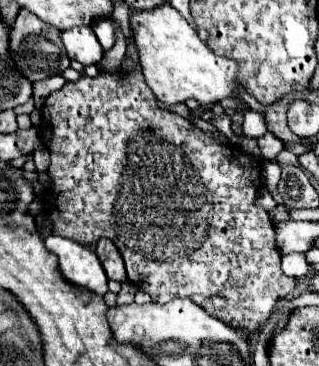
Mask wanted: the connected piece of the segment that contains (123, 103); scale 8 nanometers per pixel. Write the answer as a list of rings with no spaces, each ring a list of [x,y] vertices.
[[[129,39],[127,45],[127,55],[123,59],[123,67],[119,71],[107,73],[101,71],[97,77],[87,77],[81,75],[79,81],[75,83],[65,83],[63,89],[53,91],[43,109],[41,109],[41,125],[39,133],[45,143],[45,147],[51,153],[51,165],[49,165],[49,179],[51,179],[50,194],[47,194],[45,202],[49,204],[49,221],[53,223],[53,235],[61,235],[67,239],[73,239],[81,245],[95,245],[99,239],[107,237],[111,239],[127,267],[127,279],[141,291],[149,293],[155,303],[167,303],[177,297],[191,297],[199,307],[203,307],[209,315],[217,317],[219,321],[231,325],[231,327],[241,327],[241,331],[251,337],[273,313],[275,305],[285,299],[301,279],[289,277],[281,269],[281,253],[275,247],[275,227],[273,221],[269,219],[267,211],[255,205],[257,197],[257,187],[261,179],[261,165],[255,161],[251,155],[243,155],[235,145],[221,145],[217,143],[211,135],[203,133],[197,129],[191,121],[179,117],[173,111],[161,109],[157,97],[151,93],[147,87],[141,69],[127,69],[125,65],[137,63],[137,49],[135,49],[135,39]]]

